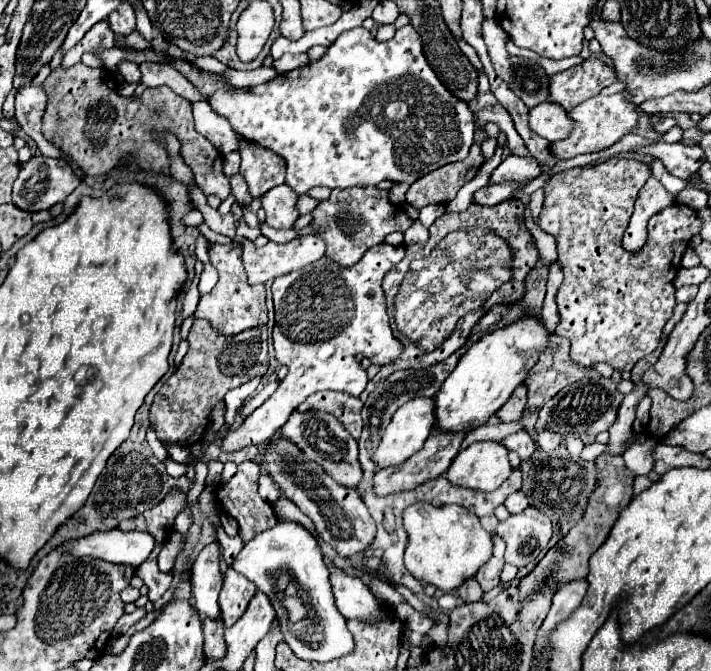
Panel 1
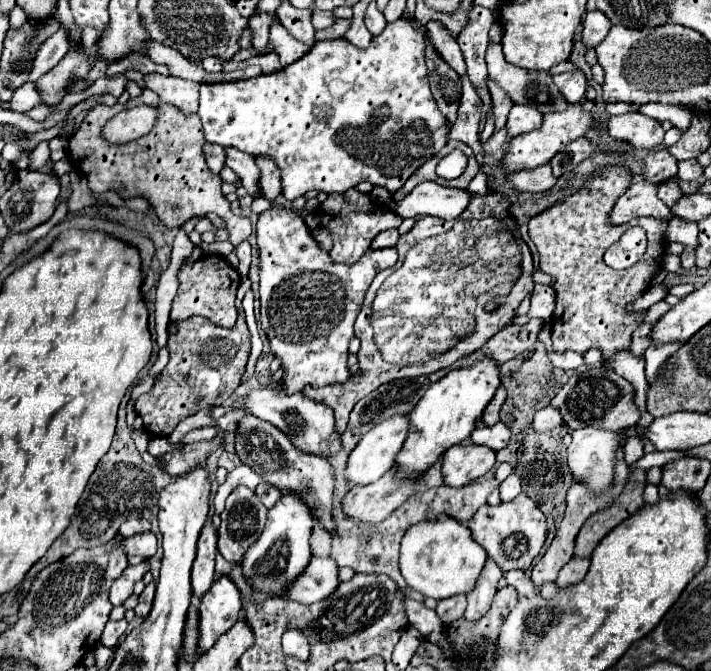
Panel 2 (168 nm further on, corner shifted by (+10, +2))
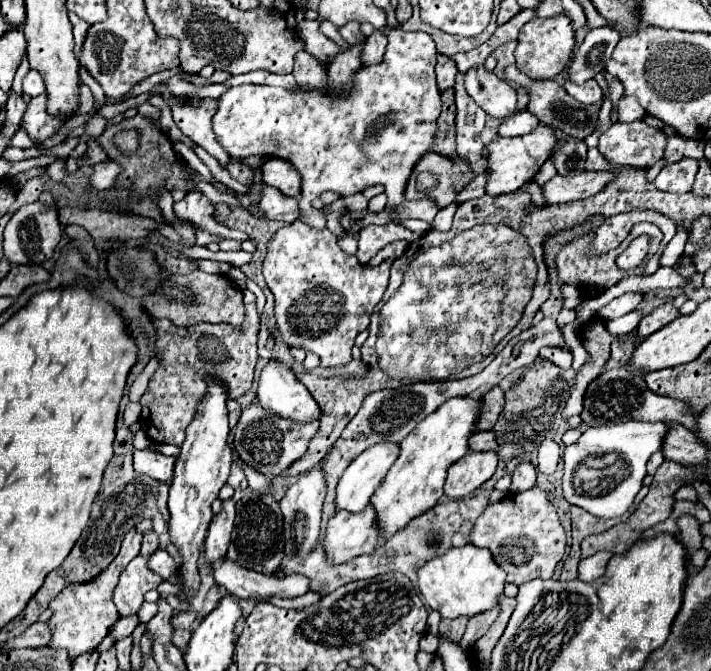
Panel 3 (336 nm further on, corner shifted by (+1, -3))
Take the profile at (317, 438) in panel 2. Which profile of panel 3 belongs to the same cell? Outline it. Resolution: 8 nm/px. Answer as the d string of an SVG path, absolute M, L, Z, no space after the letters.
M269 361L261 369L257 395L263 407L293 421L305 423L311 419L319 419L321 415L315 399L295 379L293 371L281 361Z

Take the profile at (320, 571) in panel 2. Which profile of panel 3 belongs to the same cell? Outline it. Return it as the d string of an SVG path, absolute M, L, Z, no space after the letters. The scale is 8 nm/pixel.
M227 557L211 565L213 577L219 587L237 599L263 599L263 597L301 597L309 591L309 579L303 575L273 577L229 561Z

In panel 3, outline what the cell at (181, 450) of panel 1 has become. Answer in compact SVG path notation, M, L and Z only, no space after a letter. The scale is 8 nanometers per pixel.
M157 549L149 559L149 567L151 567L151 571L155 571L157 575L161 575L167 581L167 579L179 575L179 567L181 565L167 551Z

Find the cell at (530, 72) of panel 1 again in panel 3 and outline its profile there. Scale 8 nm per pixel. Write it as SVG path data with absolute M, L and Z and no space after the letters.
M515 65L507 67L505 79L507 79L509 83L527 87L527 91L529 91L529 111L531 111L543 125L549 125L549 127L553 127L553 129L559 129L559 131L563 131L565 135L575 137L575 139L581 139L581 141L587 139L587 137L597 129L599 105L583 105L583 103L575 101L571 95L567 95L567 91L565 91L559 83L555 83L555 81L551 81L551 79L547 79L547 81L533 81L533 79L529 79L527 75L519 73L519 69L517 69Z

